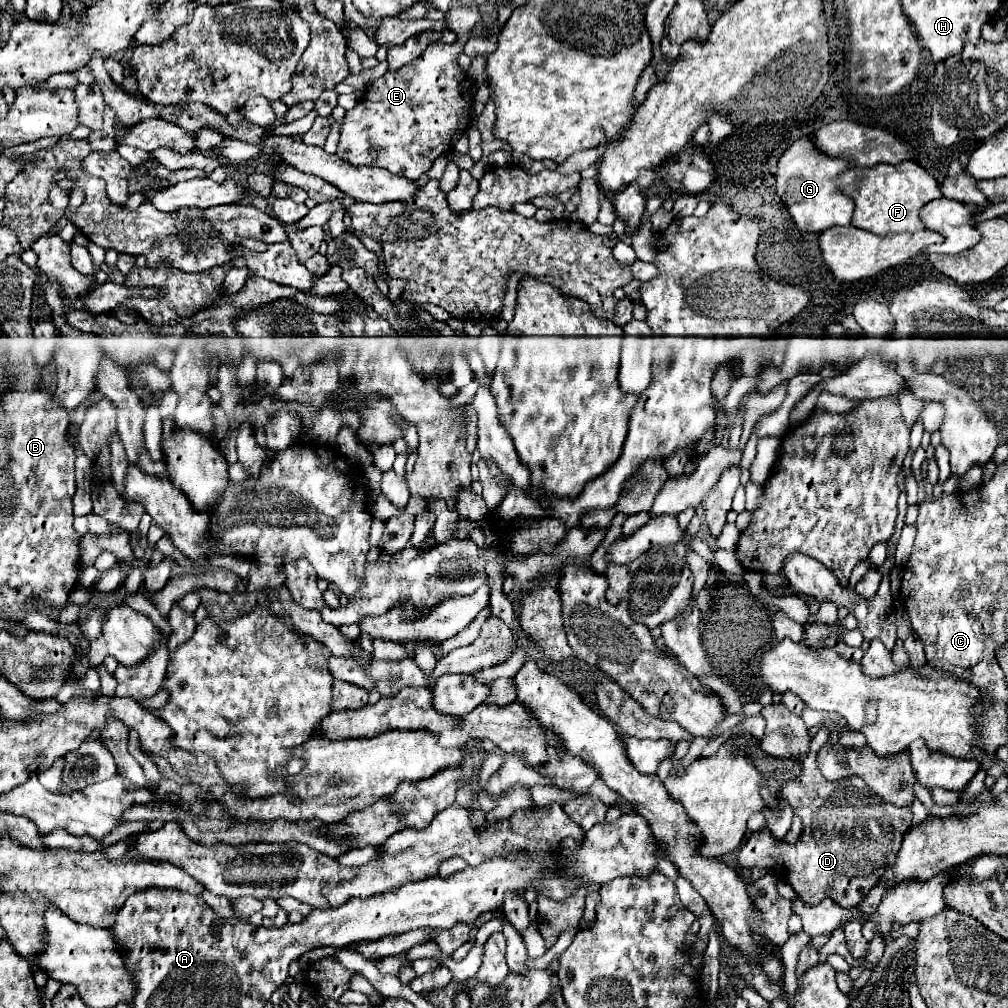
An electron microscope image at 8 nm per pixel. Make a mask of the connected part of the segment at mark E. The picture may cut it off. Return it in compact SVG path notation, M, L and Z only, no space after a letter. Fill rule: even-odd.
M460 31L456 43L452 45L430 43L414 63L404 65L396 73L386 73L380 79L376 79L368 87L366 95L356 103L356 107L346 111L346 117L338 121L340 143L336 155L348 163L376 165L408 179L418 179L420 175L428 173L434 159L452 151L456 141L462 133L468 131L472 121L472 85L456 61L466 41L468 33Z

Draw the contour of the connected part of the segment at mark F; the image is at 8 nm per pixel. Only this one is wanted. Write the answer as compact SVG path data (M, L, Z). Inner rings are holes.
M904 161L898 165L878 163L874 167L852 167L836 179L836 187L840 187L840 191L856 203L852 225L880 237L888 233L914 233L924 229L924 223L918 217L920 207L936 197L942 197L936 179L914 161Z

